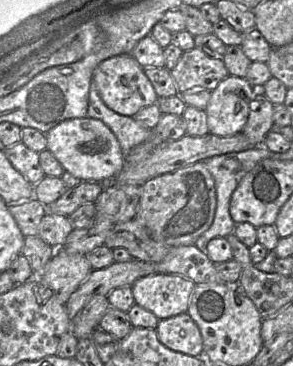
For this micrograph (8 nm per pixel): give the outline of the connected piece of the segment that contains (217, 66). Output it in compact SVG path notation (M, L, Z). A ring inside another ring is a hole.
M197 47L183 51L170 73L179 93L190 89L212 91L229 75L222 57L210 55Z

